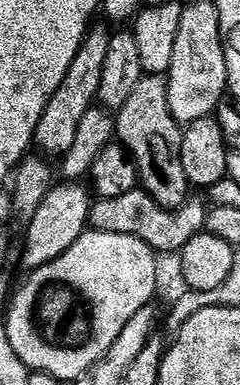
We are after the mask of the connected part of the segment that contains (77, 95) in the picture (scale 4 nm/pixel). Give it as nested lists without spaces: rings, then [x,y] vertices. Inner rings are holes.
[[[93,26],[86,34],[82,47],[76,53],[68,73],[57,88],[56,94],[48,101],[44,115],[34,132],[35,146],[47,156],[60,157],[72,147],[73,138],[76,136],[77,124],[84,119],[84,113],[97,102],[101,82],[101,72],[104,69],[105,56],[108,55],[108,43],[111,32],[102,27]]]

